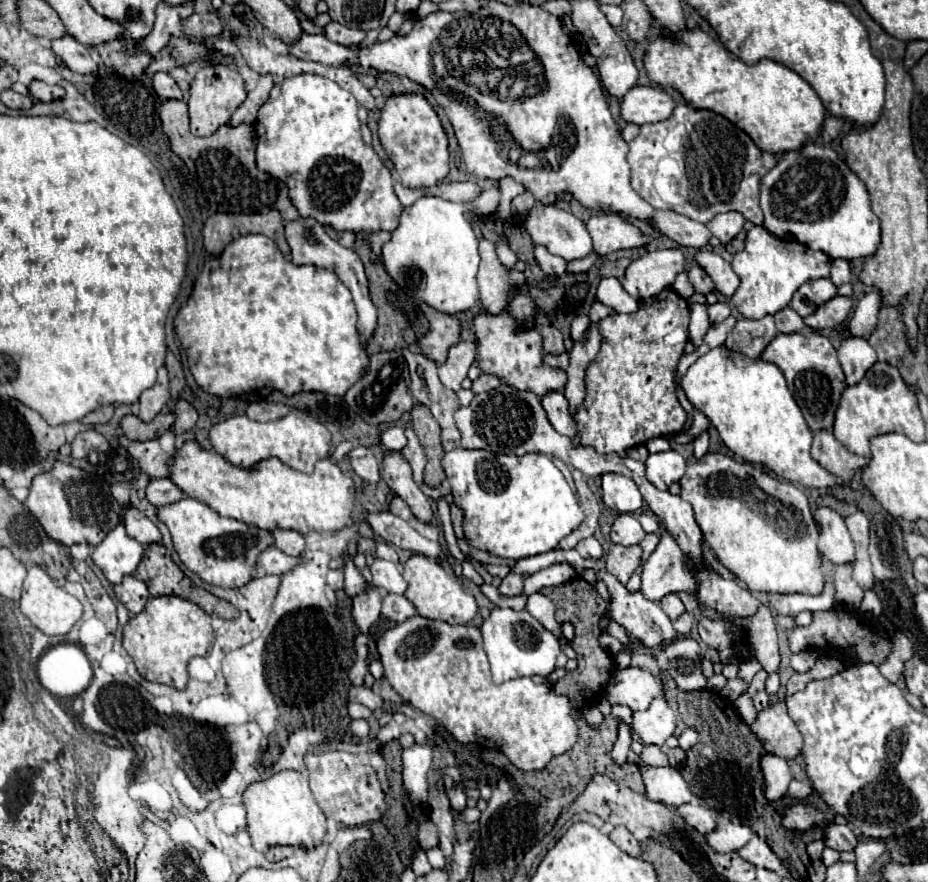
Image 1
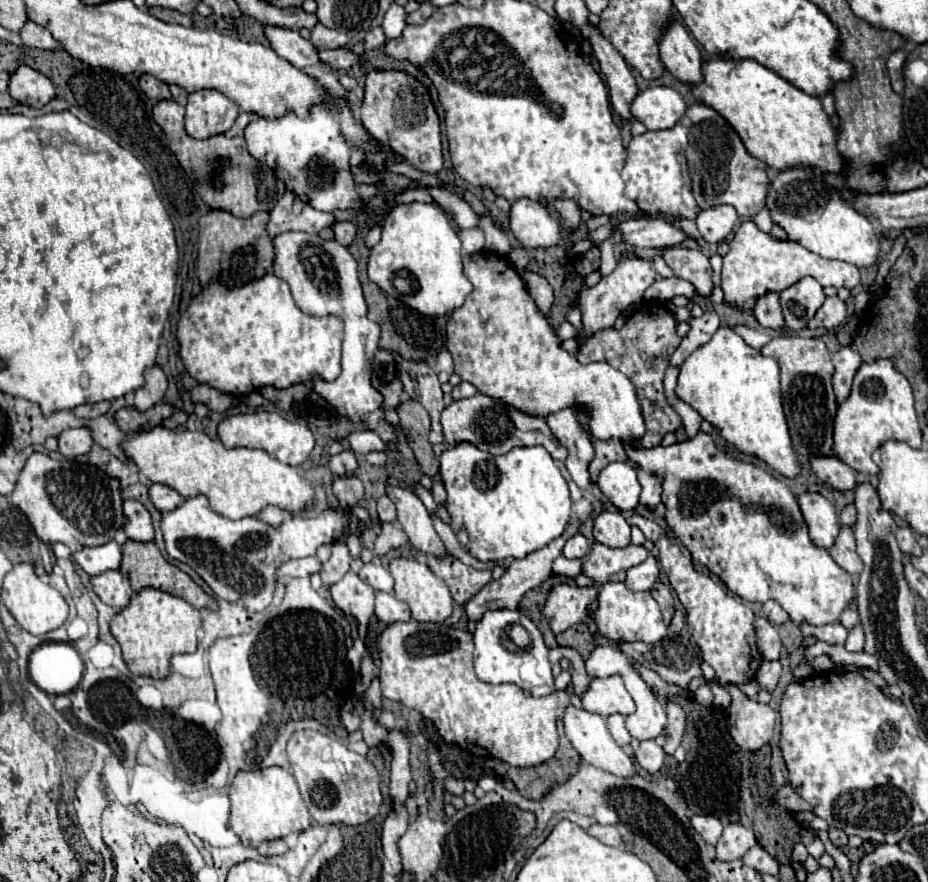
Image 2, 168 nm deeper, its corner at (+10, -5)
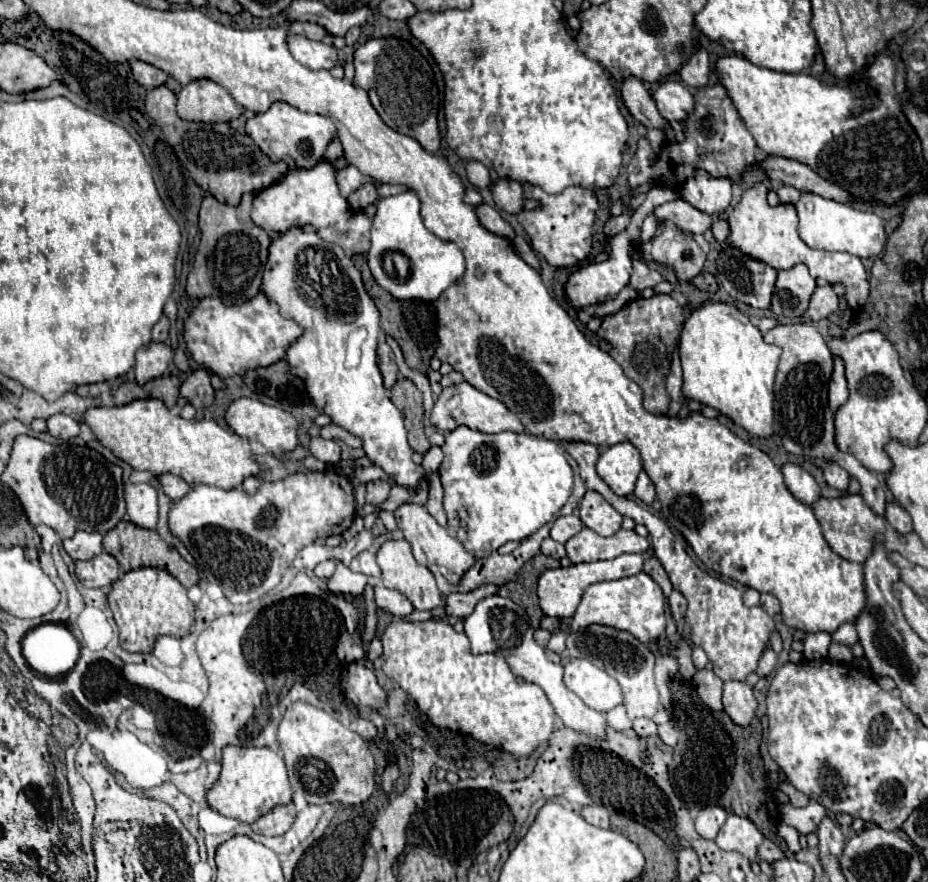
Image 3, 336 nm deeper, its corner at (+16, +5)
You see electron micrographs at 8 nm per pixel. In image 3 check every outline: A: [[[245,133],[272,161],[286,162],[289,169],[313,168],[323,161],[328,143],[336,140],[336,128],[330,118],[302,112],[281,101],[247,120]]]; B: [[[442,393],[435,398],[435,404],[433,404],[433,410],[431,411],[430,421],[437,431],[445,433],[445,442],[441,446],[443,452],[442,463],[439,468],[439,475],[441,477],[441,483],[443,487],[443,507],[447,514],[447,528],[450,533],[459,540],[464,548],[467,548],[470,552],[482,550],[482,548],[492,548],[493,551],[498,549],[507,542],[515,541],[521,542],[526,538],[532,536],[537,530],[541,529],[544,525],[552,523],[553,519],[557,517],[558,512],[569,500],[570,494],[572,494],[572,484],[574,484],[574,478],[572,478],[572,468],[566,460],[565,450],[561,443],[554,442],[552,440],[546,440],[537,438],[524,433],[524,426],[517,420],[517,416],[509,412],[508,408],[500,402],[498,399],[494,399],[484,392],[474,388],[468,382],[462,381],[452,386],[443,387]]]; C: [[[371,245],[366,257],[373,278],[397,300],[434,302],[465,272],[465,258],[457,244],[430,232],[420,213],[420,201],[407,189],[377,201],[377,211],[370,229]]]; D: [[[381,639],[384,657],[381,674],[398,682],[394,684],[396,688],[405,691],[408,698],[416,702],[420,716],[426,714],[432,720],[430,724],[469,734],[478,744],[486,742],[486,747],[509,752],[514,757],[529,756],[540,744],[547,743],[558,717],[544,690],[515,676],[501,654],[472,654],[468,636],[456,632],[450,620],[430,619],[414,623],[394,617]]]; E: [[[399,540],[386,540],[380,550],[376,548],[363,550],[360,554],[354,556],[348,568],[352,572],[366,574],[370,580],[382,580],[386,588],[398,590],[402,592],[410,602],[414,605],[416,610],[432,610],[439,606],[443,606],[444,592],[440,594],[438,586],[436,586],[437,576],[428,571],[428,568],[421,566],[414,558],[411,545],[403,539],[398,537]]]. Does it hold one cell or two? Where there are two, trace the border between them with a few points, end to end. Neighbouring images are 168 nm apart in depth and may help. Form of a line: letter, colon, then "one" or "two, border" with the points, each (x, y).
A: one
B: two, border (523, 432), (502, 430), (495, 433), (486, 433), (463, 424), (445, 433)
C: one
D: one
E: two, border (376, 550), (376, 560), (381, 572), (381, 579)

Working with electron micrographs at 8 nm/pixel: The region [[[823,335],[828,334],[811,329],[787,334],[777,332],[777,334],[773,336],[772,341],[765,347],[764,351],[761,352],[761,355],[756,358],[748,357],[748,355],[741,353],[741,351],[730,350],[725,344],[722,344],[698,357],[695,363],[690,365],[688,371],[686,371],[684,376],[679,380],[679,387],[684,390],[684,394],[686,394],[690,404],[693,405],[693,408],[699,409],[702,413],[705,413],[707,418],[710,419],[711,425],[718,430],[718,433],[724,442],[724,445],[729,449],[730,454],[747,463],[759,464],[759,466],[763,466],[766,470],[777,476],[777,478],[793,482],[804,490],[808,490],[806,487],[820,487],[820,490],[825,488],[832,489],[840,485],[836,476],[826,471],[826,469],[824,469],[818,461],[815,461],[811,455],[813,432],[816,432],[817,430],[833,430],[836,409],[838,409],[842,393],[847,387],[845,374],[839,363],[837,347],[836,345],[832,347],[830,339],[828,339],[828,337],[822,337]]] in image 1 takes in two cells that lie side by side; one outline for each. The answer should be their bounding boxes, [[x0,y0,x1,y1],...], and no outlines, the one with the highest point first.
[[759,329,847,432],[679,344,840,490]]

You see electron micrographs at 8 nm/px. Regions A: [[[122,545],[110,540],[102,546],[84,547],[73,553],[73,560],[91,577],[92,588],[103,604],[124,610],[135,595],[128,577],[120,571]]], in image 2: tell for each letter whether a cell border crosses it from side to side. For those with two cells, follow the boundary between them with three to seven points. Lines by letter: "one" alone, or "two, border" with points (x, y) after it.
A: two, border (119, 570), (108, 569), (97, 576), (91, 577)

